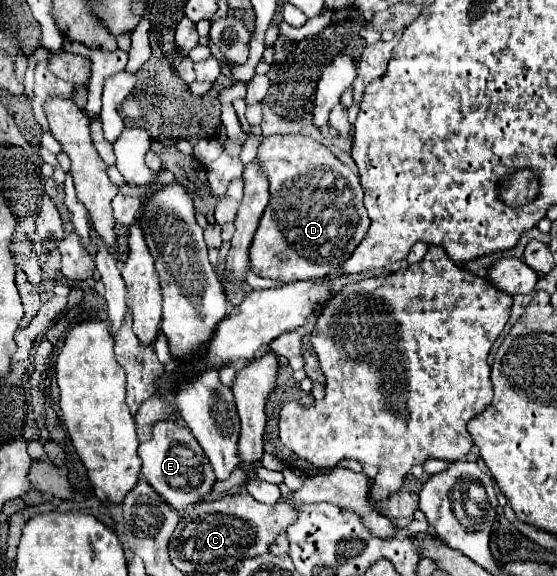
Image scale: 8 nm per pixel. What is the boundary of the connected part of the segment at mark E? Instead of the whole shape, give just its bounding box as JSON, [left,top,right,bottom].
[139,420,217,512]

